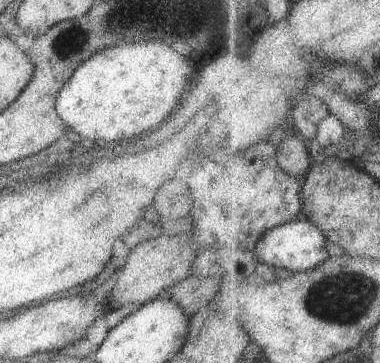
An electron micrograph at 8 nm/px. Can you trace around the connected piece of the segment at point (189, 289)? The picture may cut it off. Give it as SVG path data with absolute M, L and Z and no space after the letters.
M189 273L181 281L181 284L167 289L170 298L180 305L180 308L186 313L187 317L195 313L201 306L216 300L220 281L224 277L217 274L211 278L197 276L195 273Z

